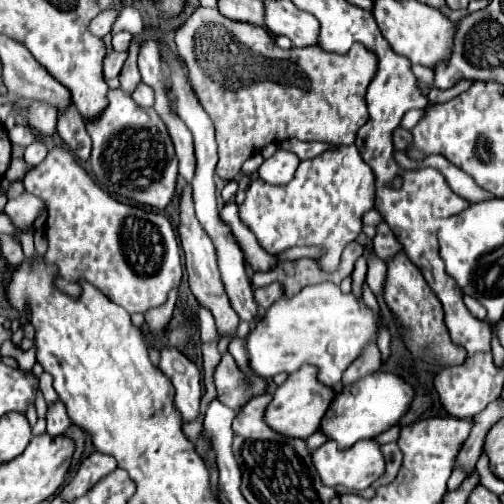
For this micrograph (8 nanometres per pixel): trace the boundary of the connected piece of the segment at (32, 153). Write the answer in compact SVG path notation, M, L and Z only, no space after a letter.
M37 141L37 143L33 143L33 145L29 145L25 149L25 161L29 165L33 165L33 167L39 165L45 159L45 155L47 155L47 147L41 141Z

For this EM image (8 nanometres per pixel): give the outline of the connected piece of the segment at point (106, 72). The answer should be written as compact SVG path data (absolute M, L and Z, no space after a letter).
M117 51L107 53L103 59L103 77L105 79L117 77L121 71L121 65L125 63L125 57L127 57L127 53L117 53Z

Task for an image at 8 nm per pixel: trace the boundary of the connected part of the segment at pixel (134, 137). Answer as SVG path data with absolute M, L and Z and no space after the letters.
M109 89L107 107L95 119L87 119L85 127L93 141L91 169L97 181L111 193L153 205L159 211L169 205L175 195L177 157L165 123L153 109L139 107L123 89Z

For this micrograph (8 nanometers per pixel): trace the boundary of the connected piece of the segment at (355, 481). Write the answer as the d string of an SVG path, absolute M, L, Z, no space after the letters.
M371 439L365 441L357 441L353 447L349 449L339 449L335 441L325 441L321 447L317 447L315 451L311 451L311 459L313 459L313 467L321 477L321 483L327 487L347 487L353 491L363 491L367 489L375 479L379 479L385 471L385 461L383 455L379 451L379 445Z

